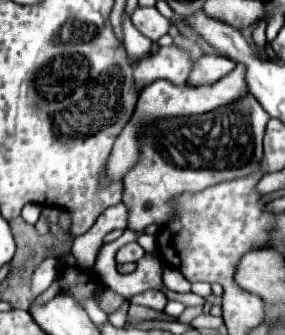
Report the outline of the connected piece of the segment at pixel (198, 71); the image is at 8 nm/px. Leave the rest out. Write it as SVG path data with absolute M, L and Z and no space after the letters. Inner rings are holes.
M201 55L191 73L189 73L189 81L191 85L211 85L215 81L219 81L221 77L225 77L231 69L235 69L235 63L223 55Z

